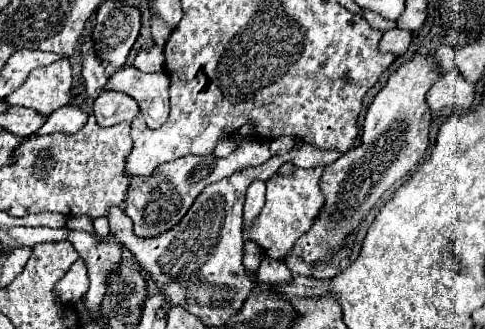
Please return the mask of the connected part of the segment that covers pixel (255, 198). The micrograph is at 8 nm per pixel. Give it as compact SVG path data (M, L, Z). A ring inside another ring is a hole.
M255 181L247 189L247 199L245 199L245 227L251 227L263 209L265 203L265 183Z

